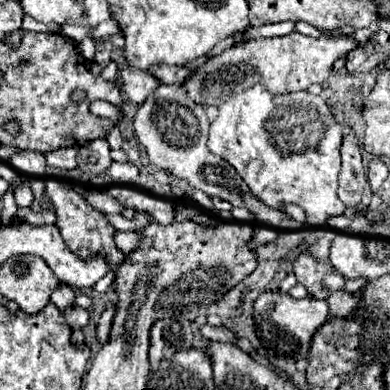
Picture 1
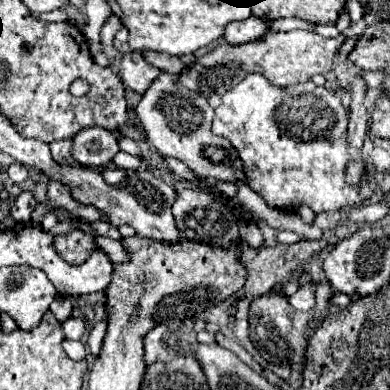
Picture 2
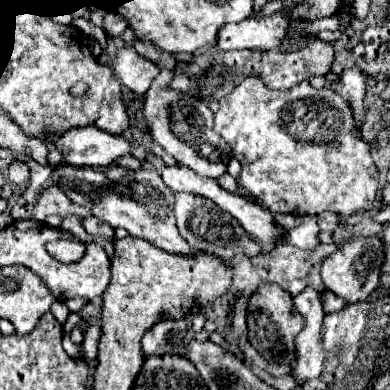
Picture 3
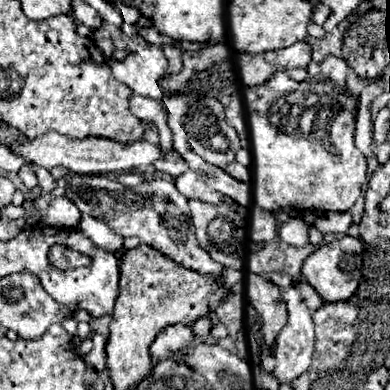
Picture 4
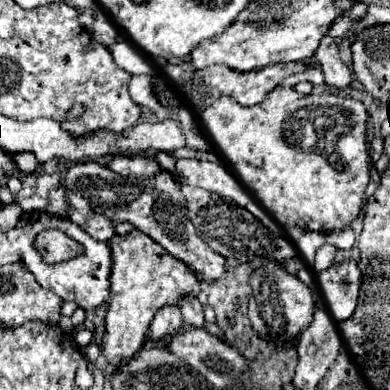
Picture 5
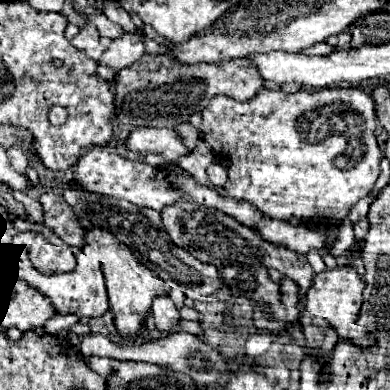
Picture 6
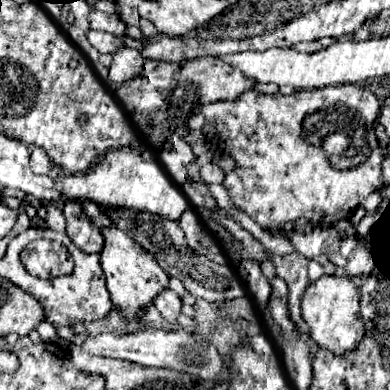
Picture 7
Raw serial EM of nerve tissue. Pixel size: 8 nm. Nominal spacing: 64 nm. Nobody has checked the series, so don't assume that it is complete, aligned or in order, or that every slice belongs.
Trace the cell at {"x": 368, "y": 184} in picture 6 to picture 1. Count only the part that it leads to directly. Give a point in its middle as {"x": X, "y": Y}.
{"x": 288, "y": 151}

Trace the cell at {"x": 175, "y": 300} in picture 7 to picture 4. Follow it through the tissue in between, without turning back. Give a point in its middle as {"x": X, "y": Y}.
{"x": 171, "y": 340}

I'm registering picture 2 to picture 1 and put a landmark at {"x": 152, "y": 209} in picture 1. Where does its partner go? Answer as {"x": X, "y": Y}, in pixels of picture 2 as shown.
{"x": 149, "y": 221}

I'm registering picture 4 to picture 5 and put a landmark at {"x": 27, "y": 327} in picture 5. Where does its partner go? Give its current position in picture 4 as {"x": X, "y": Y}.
{"x": 34, "y": 337}

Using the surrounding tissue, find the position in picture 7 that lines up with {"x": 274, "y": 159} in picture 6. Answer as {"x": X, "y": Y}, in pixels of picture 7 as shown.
{"x": 274, "y": 157}

